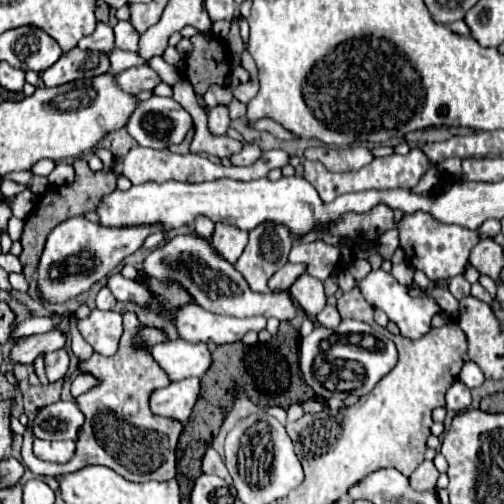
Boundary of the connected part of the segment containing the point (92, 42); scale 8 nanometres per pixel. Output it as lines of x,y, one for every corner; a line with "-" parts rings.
98,22
96,30
90,36
84,36
78,42
78,48
102,52
102,54
110,54
114,50
114,32
112,32
112,28
108,24

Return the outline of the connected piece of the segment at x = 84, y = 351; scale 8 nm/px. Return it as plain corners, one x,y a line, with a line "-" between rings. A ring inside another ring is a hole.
72,316
72,330
70,330
70,342
72,342
72,352
76,354
76,358
78,360
88,360
90,356
92,356
92,346
82,338
82,334
78,332
78,328
76,328
76,322
78,322
78,318
76,316

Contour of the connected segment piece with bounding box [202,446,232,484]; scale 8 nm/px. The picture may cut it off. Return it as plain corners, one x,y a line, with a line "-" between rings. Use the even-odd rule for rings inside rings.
212,446
206,450
206,454
204,454
204,458
202,458
202,472
204,472
204,474
216,474
216,476
224,478
228,484
232,484
230,474
228,474
228,470
226,470
226,466
224,466
220,454
218,454

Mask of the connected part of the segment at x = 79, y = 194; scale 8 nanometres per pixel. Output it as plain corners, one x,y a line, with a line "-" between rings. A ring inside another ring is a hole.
82,158
74,160
74,170
76,170
76,180
72,184
66,184
66,186
50,186
44,194
38,196
38,204
34,206
30,216
24,220
24,232
22,232
22,238
20,238
22,254
18,258
20,258
20,264
22,264
22,274
28,282
32,282
34,276
36,276
36,266
38,266
38,260
40,260
40,254
42,254
42,248
44,248
44,242
46,242
46,236
50,234
50,230
66,218
82,216
84,212
92,212
94,202
96,202
96,208
98,208
98,202
102,202
102,198
116,188
116,178
118,176
110,170
92,172
88,168
88,162
82,160

